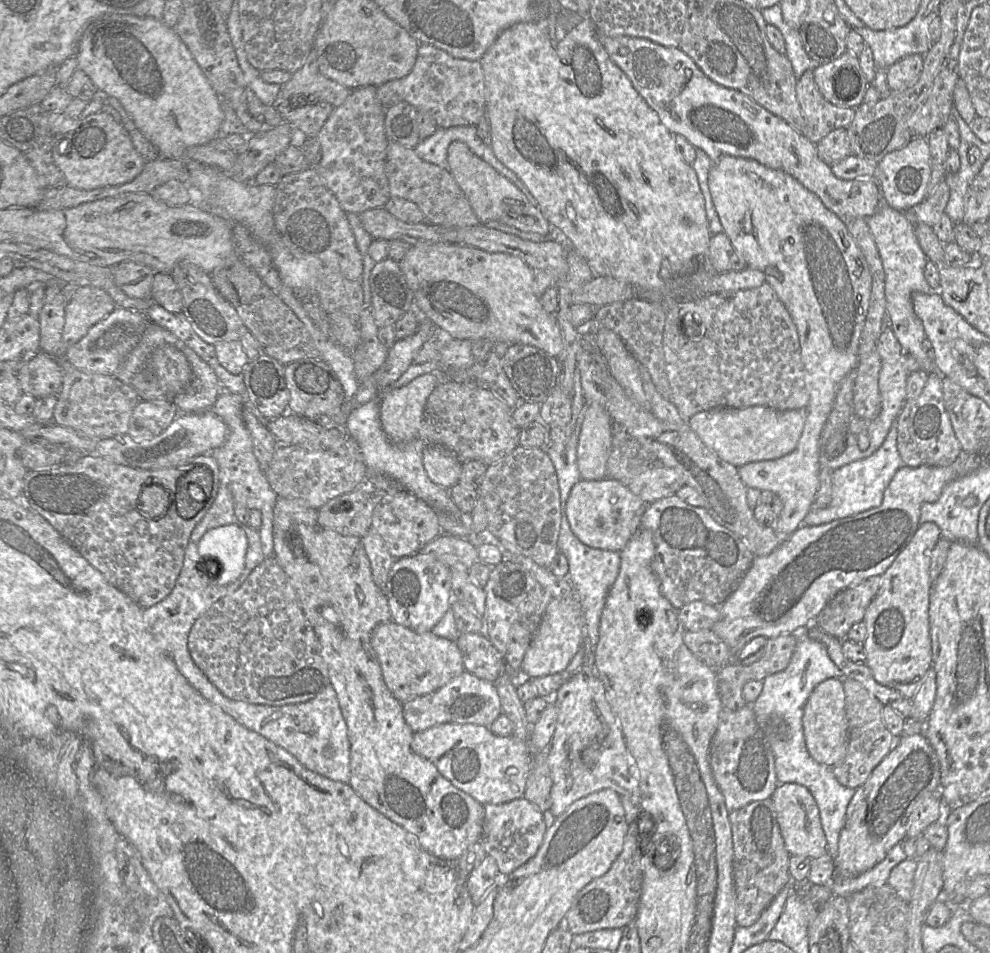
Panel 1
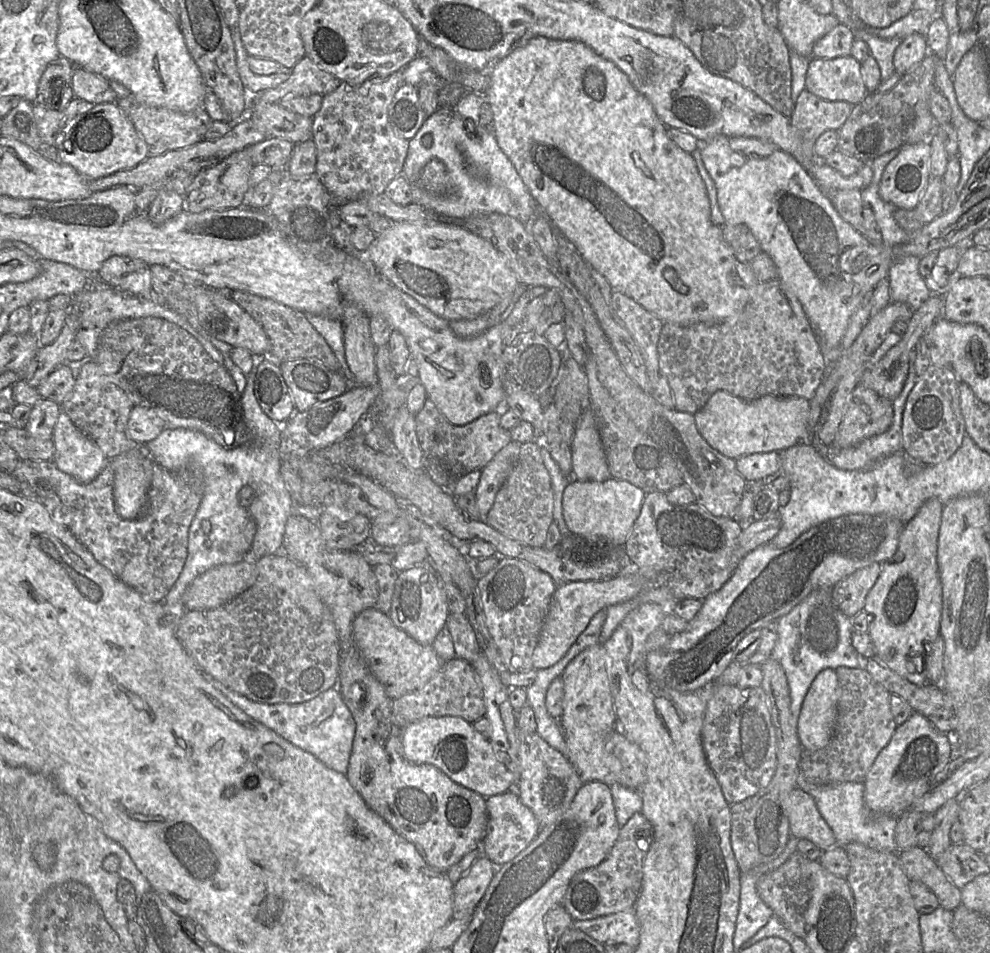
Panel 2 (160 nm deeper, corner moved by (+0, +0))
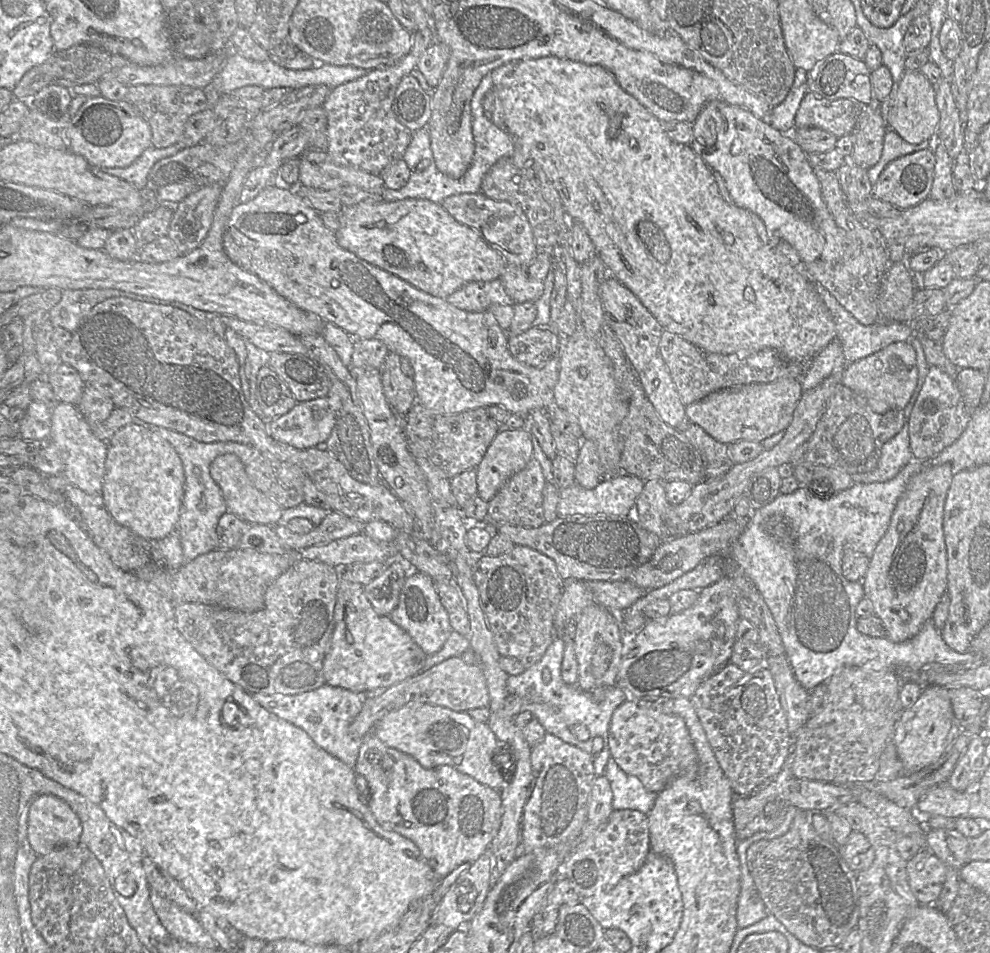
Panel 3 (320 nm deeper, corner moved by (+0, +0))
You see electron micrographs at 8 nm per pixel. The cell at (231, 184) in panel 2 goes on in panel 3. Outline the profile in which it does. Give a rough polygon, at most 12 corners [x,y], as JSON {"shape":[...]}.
{"shape":[[223,184],[174,206],[168,237],[179,255],[207,236]]}

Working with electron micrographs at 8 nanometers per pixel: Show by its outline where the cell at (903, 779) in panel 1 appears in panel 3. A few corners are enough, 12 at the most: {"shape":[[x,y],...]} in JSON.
{"shape":[[924,686],[892,742],[904,774],[935,763],[960,731],[948,689]]}

